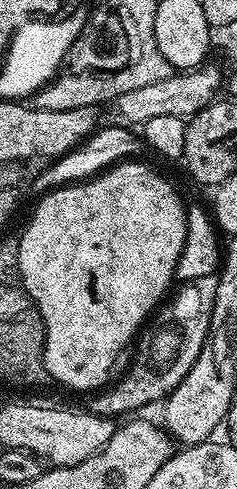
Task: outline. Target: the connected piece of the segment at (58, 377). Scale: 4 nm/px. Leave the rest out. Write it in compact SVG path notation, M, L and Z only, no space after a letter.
M122 161L117 165L85 180L79 181L73 187L60 189L60 193L51 196L41 196L38 199L38 208L26 227L26 232L21 232L19 241L19 276L21 286L27 295L38 305L38 311L42 314L42 320L46 326L46 348L44 349L44 361L51 380L56 384L63 383L66 387L75 387L78 391L90 391L101 388L111 378L110 370L114 367L114 361L121 357L122 350L130 343L134 334L139 334L138 326L150 315L150 310L162 299L162 294L170 287L170 282L175 282L174 270L178 264L180 253L184 249L186 240L186 213L187 204L174 199L174 187L166 183L166 179L158 171L145 167L138 161Z

